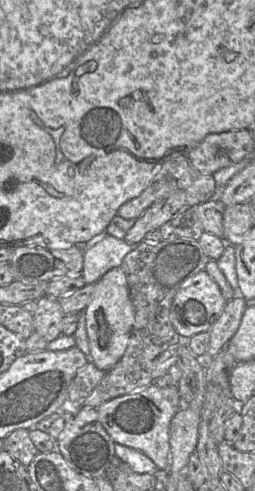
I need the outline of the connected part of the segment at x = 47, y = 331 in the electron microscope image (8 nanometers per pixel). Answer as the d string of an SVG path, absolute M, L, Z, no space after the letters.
M43 296L30 305L33 314L34 331L46 341L51 342L61 336L61 323L65 313L57 298Z

